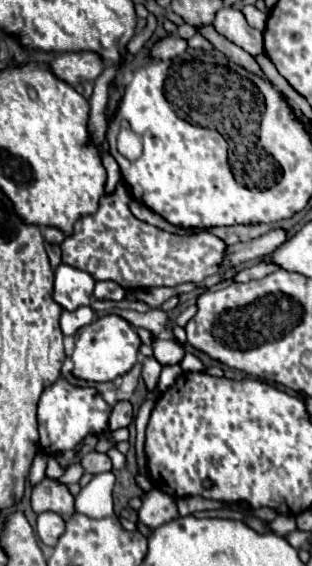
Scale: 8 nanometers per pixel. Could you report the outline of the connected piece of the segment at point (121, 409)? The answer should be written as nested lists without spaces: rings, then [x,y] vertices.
[[[118,401],[112,409],[108,429],[116,431],[116,429],[122,429],[122,427],[128,427],[130,421],[132,421],[132,405],[128,401]]]

